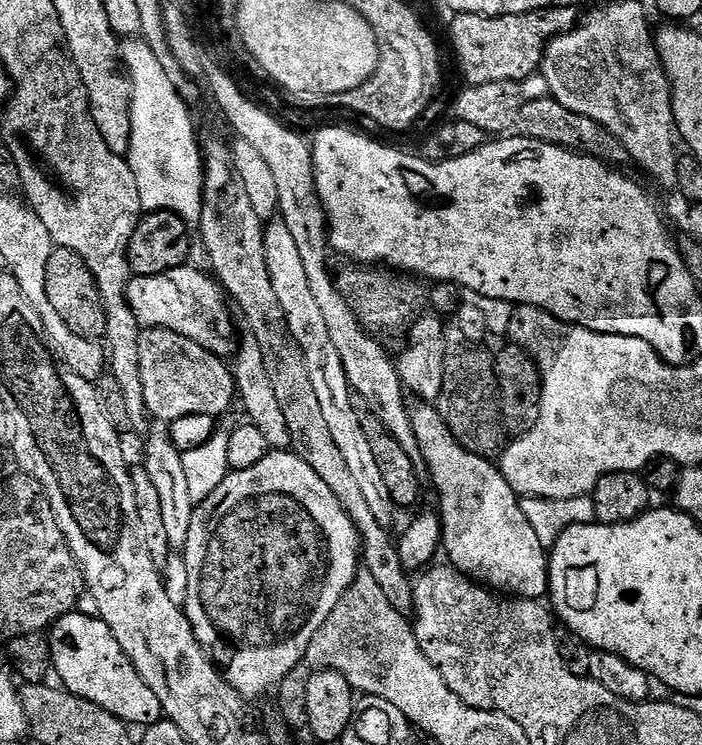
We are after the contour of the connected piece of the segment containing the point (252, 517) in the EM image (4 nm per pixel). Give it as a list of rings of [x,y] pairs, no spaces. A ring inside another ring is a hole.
[[[272,450],[262,458],[250,470],[229,471],[224,480],[206,499],[195,505],[195,512],[190,518],[189,536],[186,538],[182,551],[184,565],[186,566],[186,598],[182,605],[185,620],[192,627],[192,633],[196,636],[200,649],[204,651],[208,659],[220,670],[224,680],[245,701],[251,702],[265,694],[268,687],[279,684],[284,676],[291,671],[299,669],[305,663],[304,655],[318,630],[330,618],[334,606],[344,596],[344,591],[352,584],[358,571],[358,565],[362,560],[360,546],[360,534],[352,524],[352,519],[346,514],[346,510],[340,504],[340,499],[302,462],[302,458],[291,450]]]

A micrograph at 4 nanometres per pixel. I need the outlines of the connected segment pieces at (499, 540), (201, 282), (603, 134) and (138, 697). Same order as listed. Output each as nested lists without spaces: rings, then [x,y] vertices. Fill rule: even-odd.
[[[428,402],[408,404],[408,421],[414,430],[418,442],[419,459],[424,459],[428,472],[432,475],[432,484],[436,487],[436,496],[440,499],[438,515],[440,517],[442,548],[448,551],[451,567],[457,568],[465,576],[492,590],[499,590],[512,598],[543,601],[548,596],[548,557],[549,553],[538,542],[526,514],[520,509],[521,497],[516,495],[500,473],[499,467],[491,459],[475,456],[456,440],[456,433],[440,416],[439,407]]]
[[[192,267],[175,268],[167,276],[137,276],[131,280],[128,283],[128,301],[136,320],[145,329],[165,328],[196,342],[210,354],[231,357],[238,347],[236,324],[232,321],[233,309],[220,284],[207,271],[199,272]]]
[[[551,95],[524,101],[520,107],[518,132],[519,135],[529,136],[531,140],[562,146],[571,152],[580,152],[583,156],[593,156],[603,164],[613,166],[632,164],[632,156],[626,150],[626,146],[622,146],[622,142],[618,142],[618,138],[614,138],[614,134],[610,134],[606,126],[594,122],[594,118],[586,118],[586,114],[574,114],[574,110],[566,110],[566,106],[552,99]]]
[[[77,610],[68,612],[56,620],[46,637],[49,644],[49,654],[52,656],[51,671],[61,680],[57,681],[67,691],[72,692],[78,698],[94,702],[94,706],[114,714],[129,726],[157,724],[162,719],[160,703],[154,695],[154,690],[150,690],[150,686],[146,686],[146,682],[138,674],[138,670],[130,662],[128,655],[122,650],[122,646],[118,646],[110,626],[106,626],[106,622],[101,620],[99,615],[87,616]]]

